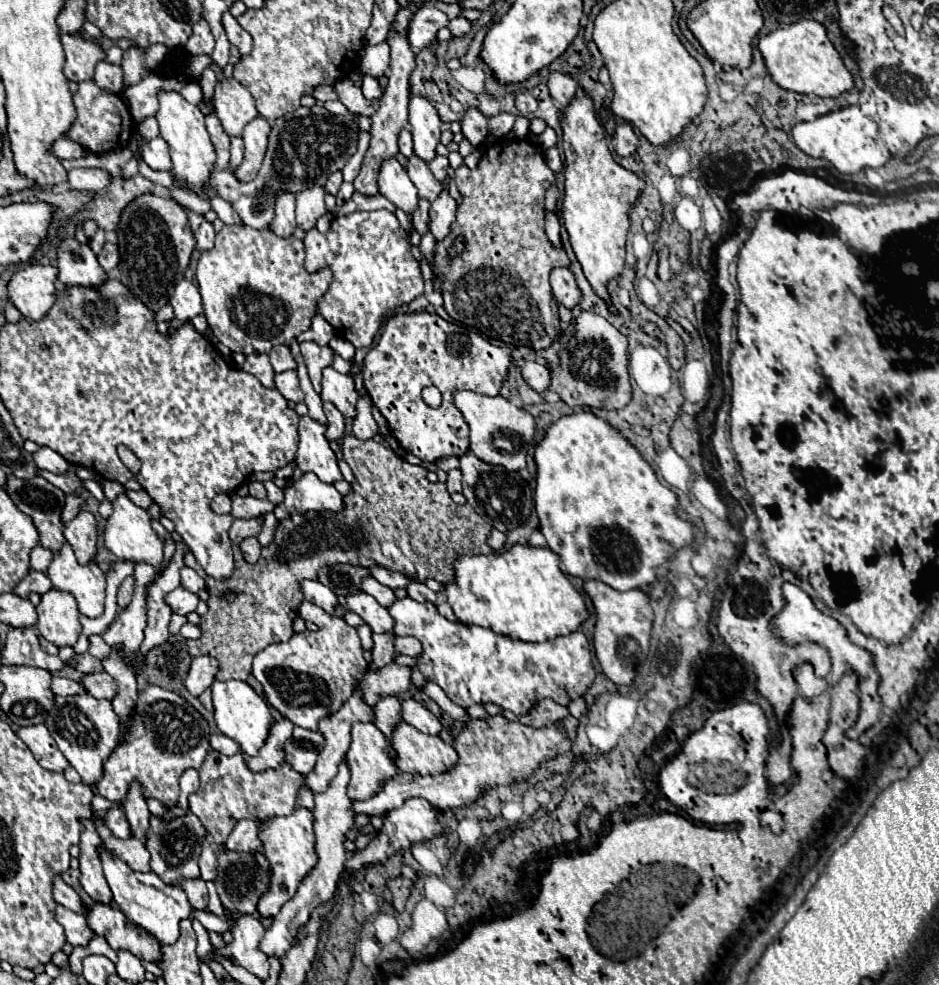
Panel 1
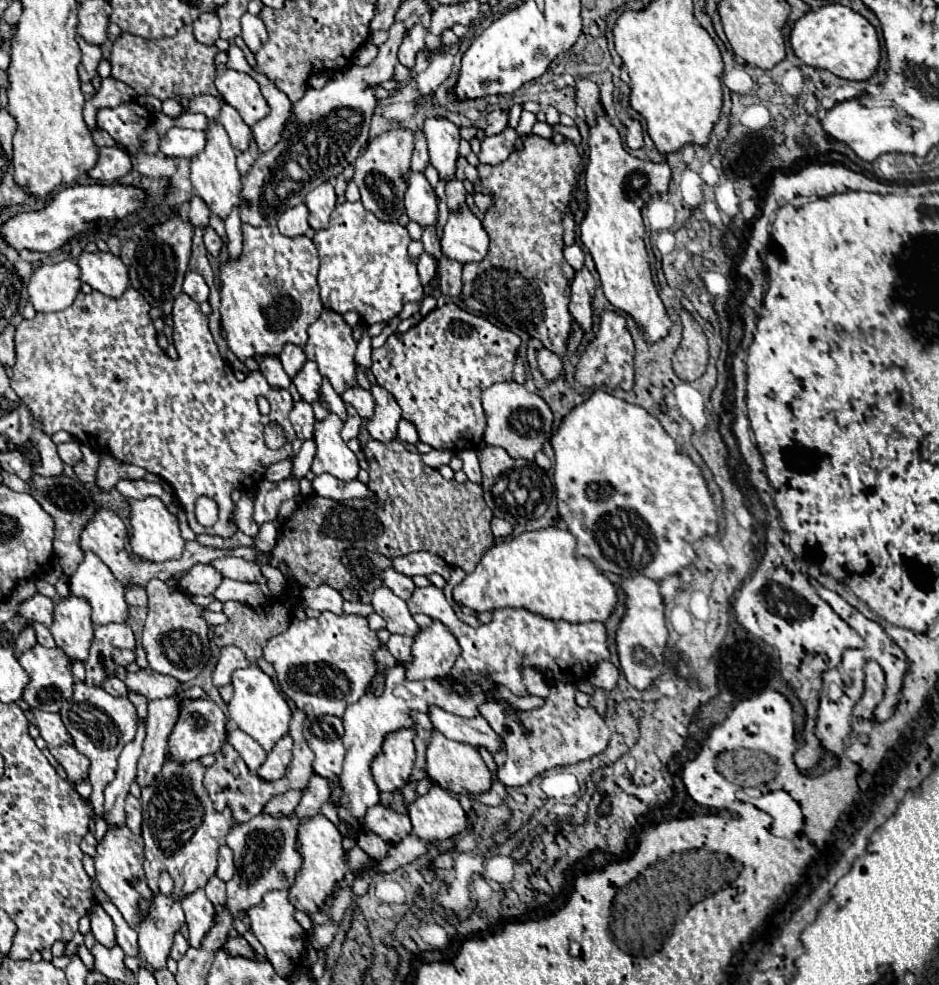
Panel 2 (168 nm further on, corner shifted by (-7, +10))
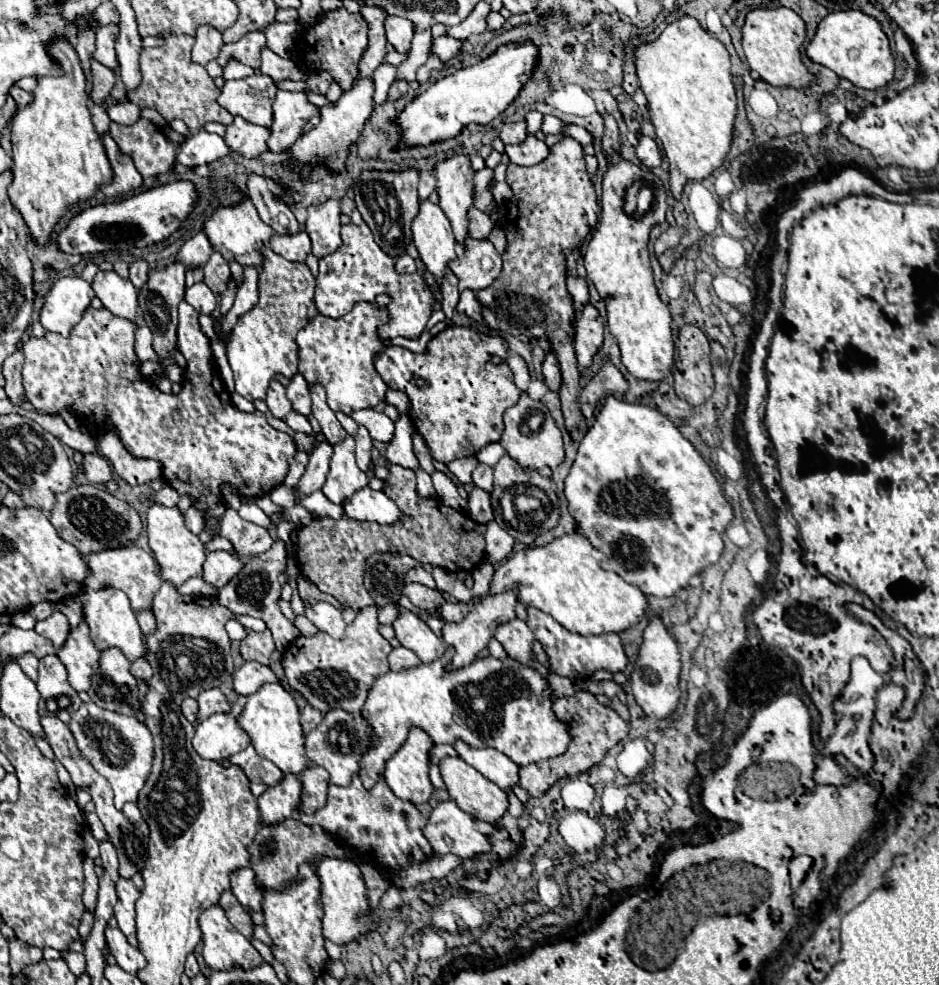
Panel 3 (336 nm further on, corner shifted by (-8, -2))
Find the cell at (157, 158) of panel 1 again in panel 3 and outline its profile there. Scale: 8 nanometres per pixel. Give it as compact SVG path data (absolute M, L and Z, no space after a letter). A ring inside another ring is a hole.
M198 131L196 135L190 135L180 149L176 151L176 163L186 165L186 167L196 167L196 165L208 165L224 155L228 155L228 147L222 137L206 131Z

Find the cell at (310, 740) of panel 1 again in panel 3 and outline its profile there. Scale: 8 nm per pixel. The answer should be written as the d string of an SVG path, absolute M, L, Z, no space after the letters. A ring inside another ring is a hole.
M330 711L324 715L322 723L306 735L306 757L324 767L330 773L330 783L334 785L348 785L354 773L358 773L358 761L364 755L364 751L372 745L372 739L368 737L368 725L366 721L356 715L348 715L346 711Z

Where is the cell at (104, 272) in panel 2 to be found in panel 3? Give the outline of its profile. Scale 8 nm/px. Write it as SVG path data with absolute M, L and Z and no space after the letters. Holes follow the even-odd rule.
M98 271L92 281L92 289L112 315L132 321L136 319L138 295L136 295L136 287L128 279L120 279L116 271Z

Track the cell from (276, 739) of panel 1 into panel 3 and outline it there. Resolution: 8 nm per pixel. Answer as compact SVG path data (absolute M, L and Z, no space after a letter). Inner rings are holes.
M284 773L284 779L280 779L276 787L268 787L258 797L258 811L262 823L272 825L292 817L296 805L300 803L300 791L300 779L294 773Z

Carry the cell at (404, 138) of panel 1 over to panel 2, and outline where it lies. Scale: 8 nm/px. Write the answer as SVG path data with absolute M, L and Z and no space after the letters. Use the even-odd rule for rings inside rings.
M417 137L417 139L415 139L413 161L411 161L411 171L423 173L425 167L427 167L427 163L429 163L429 155L427 155L427 143L425 143L425 137Z

